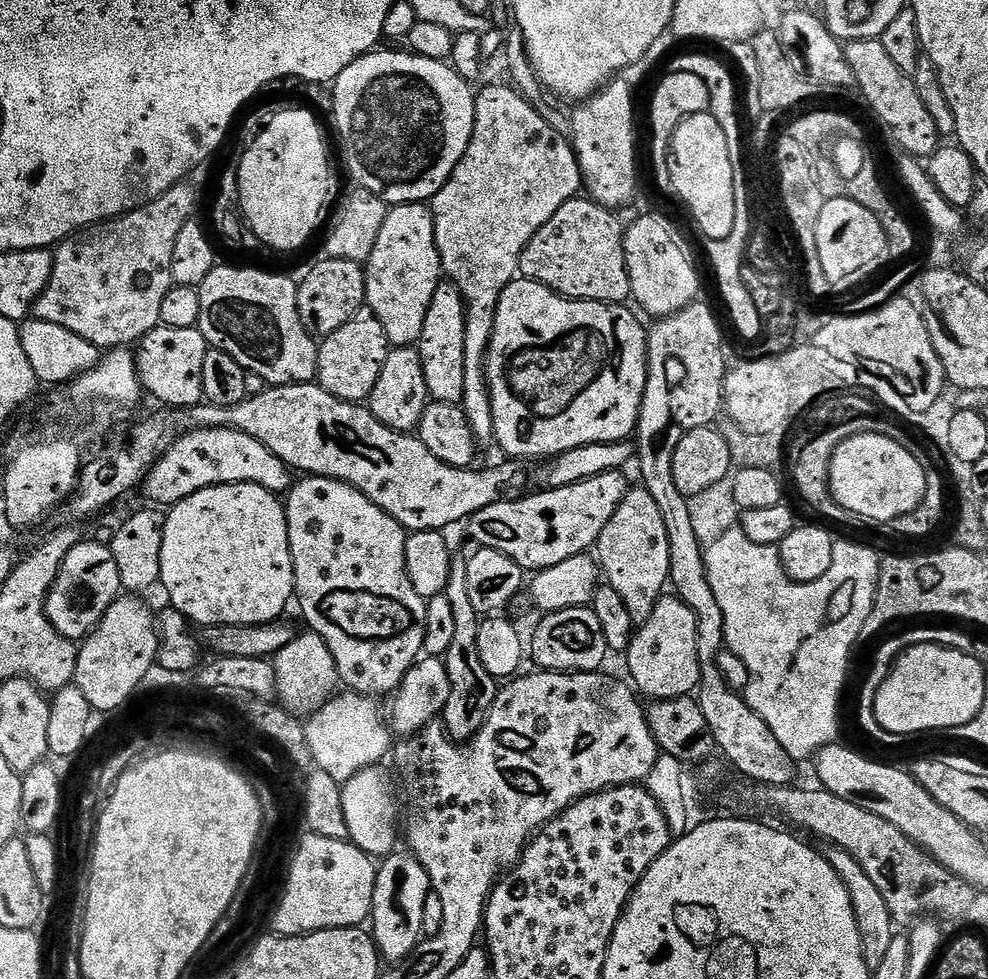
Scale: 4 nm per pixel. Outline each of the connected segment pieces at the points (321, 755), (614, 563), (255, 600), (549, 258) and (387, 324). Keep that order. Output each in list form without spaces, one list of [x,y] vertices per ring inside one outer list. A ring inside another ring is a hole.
[[[341,691],[333,696],[322,710],[307,717],[304,729],[310,741],[310,754],[313,765],[319,771],[330,774],[330,778],[345,782],[354,778],[359,771],[381,763],[384,755],[389,755],[394,740],[390,735],[389,725],[380,717],[380,708],[375,699],[363,696],[361,692]]]
[[[636,486],[629,489],[626,498],[619,504],[614,517],[610,518],[610,522],[606,524],[597,540],[596,556],[605,576],[606,584],[618,592],[618,596],[622,598],[622,602],[626,604],[626,608],[630,612],[630,618],[635,622],[648,620],[650,614],[654,614],[654,606],[659,602],[661,596],[665,595],[670,584],[670,546],[662,514],[659,513],[654,498],[650,497],[645,488]]]
[[[219,484],[171,505],[164,517],[160,584],[168,591],[167,603],[196,626],[268,624],[281,619],[296,591],[288,519],[281,497],[257,484]]]
[[[577,198],[566,202],[530,238],[526,250],[520,259],[519,275],[526,280],[536,280],[551,288],[553,292],[567,296],[569,300],[593,300],[603,304],[624,304],[632,295],[630,290],[630,278],[628,277],[628,267],[624,257],[624,230],[620,224],[617,213],[610,208],[603,208],[591,198]]]
[[[427,203],[389,207],[386,222],[382,222],[382,231],[378,233],[378,242],[374,242],[374,250],[366,262],[364,277],[364,299],[378,322],[382,322],[389,345],[392,348],[419,345],[426,310],[430,310],[430,298],[434,298],[434,290],[442,283],[434,218]]]

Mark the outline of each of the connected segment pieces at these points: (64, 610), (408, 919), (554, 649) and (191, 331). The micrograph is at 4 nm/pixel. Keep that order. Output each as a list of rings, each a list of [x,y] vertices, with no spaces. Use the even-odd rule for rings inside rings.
[[[82,542],[66,554],[66,562],[62,562],[62,570],[58,570],[58,578],[48,596],[46,614],[60,636],[80,642],[102,622],[106,610],[110,610],[121,592],[118,562],[114,562],[111,547]]]
[[[396,850],[383,857],[376,870],[376,885],[372,899],[370,931],[381,957],[388,962],[403,962],[414,951],[424,936],[422,930],[422,909],[426,907],[426,898],[430,891],[428,875],[411,851]]]
[[[593,607],[571,608],[566,611],[547,613],[540,618],[530,636],[528,650],[539,669],[543,671],[597,671],[609,655],[602,624]]]
[[[161,326],[150,330],[134,352],[141,389],[169,408],[193,408],[205,403],[202,365],[206,363],[209,347],[208,339],[201,334],[199,327],[174,330]]]

